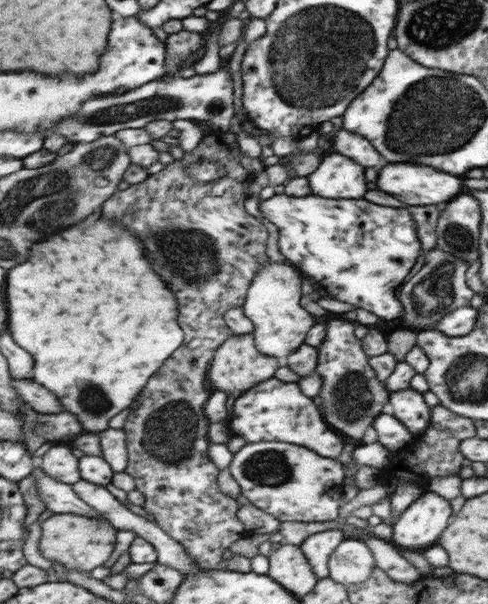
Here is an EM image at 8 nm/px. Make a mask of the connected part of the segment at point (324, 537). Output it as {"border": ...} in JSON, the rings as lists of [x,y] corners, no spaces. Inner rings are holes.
{"border":[[[333,529],[313,533],[301,543],[300,549],[308,559],[309,565],[312,566],[317,581],[326,579],[329,576],[327,559],[343,539],[345,539],[345,535],[341,533],[341,530]]]}

